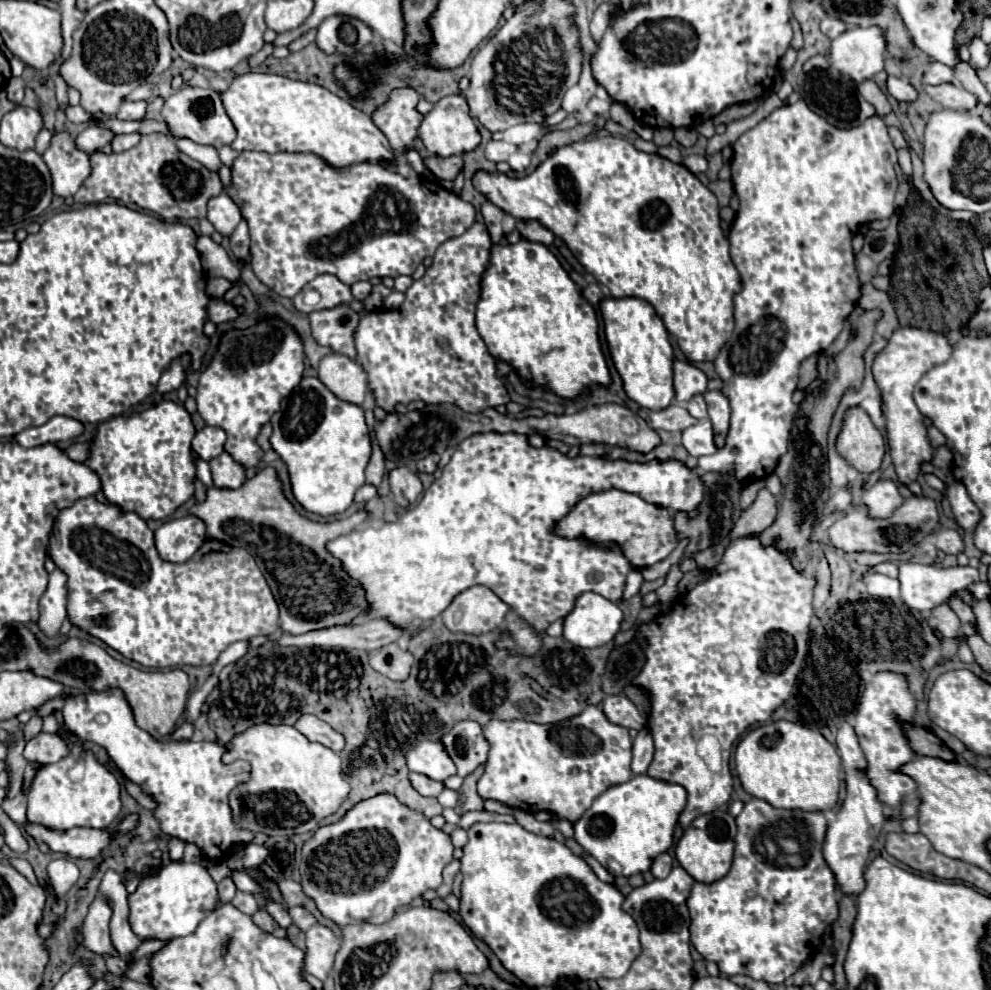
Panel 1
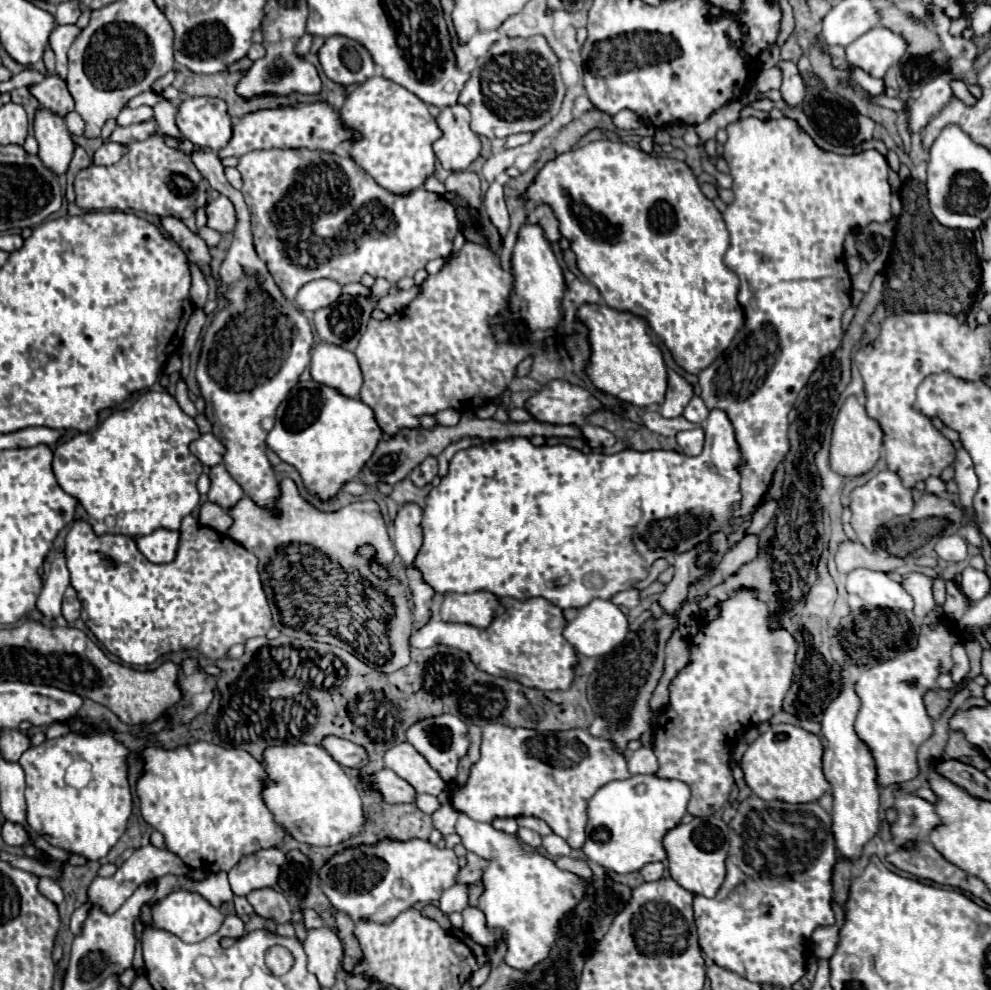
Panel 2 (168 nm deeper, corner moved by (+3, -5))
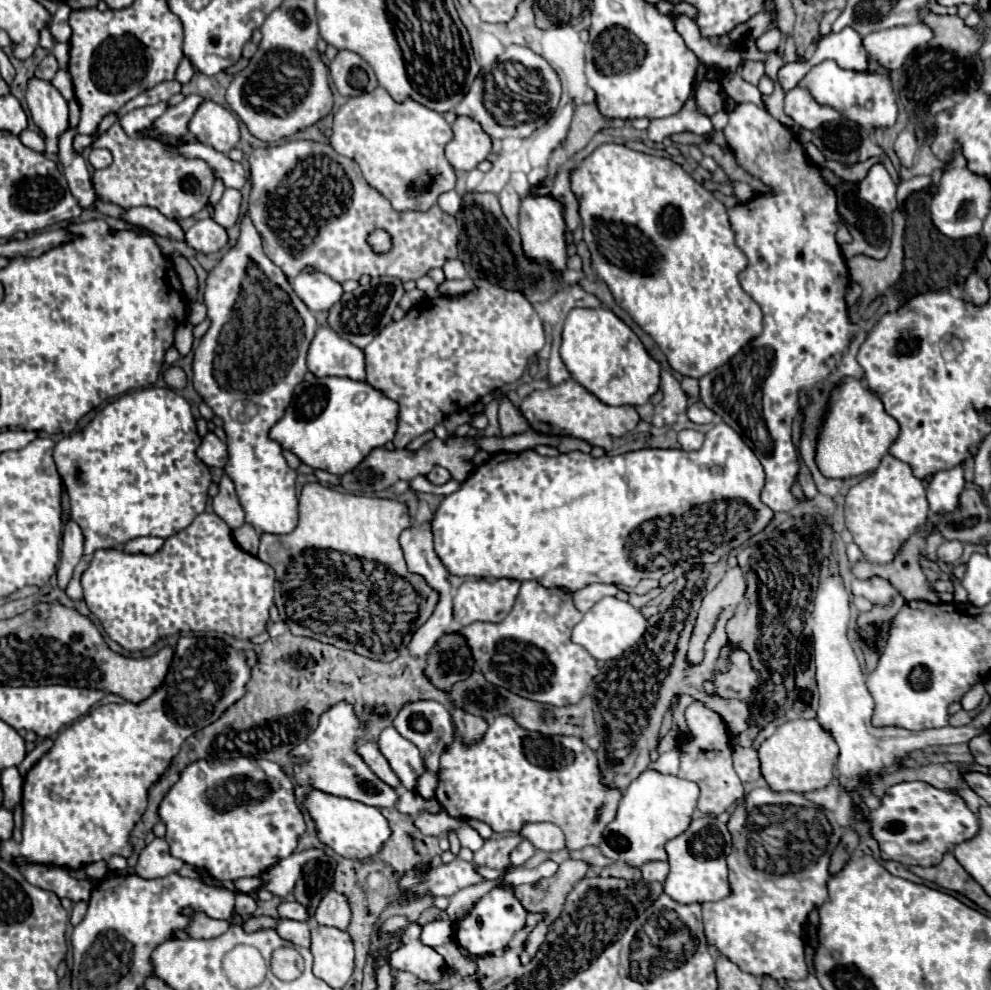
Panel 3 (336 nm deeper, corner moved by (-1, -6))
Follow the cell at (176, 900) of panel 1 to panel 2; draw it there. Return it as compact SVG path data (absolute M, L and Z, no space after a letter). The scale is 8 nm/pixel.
M174 891L152 905L154 927L174 933L186 943L196 943L216 933L224 915L204 897L190 891Z

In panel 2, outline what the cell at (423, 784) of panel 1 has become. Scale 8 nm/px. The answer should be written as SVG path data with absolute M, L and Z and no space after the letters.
M348 769L348 775L352 779L358 779L368 789L378 791L382 795L384 803L390 803L390 805L394 805L394 803L414 803L416 791L404 779L400 779L396 773L392 773L388 769L372 773L372 775L362 775L362 773L358 773L358 769Z

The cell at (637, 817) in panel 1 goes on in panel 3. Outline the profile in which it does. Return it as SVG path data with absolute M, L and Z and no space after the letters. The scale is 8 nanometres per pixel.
M644 770L624 792L618 804L616 818L604 828L600 852L606 858L616 862L624 862L628 866L644 866L646 862L666 860L664 844L682 834L696 810L698 786L690 780L682 780L678 776L666 776L656 770Z

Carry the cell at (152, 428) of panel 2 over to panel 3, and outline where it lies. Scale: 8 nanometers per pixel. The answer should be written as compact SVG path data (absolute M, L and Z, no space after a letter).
M144 388L144 390L136 390L136 392L130 392L130 394L124 394L120 396L116 402L110 402L104 410L100 410L96 414L96 418L80 432L72 432L68 436L64 436L56 446L54 446L54 462L56 462L56 468L58 468L58 474L62 476L62 482L66 486L66 492L70 496L70 506L72 506L72 518L74 522L80 526L82 534L84 534L84 558L78 562L76 570L74 570L74 578L72 582L68 584L66 588L66 594L72 598L72 600L82 600L82 586L80 586L80 574L88 568L88 562L90 562L90 556L94 550L100 550L100 548L120 548L124 546L128 540L132 538L138 538L138 536L160 536L160 538L168 538L176 532L180 532L182 528L186 528L198 514L204 512L206 508L206 492L208 492L208 486L210 486L210 470L206 474L206 466L204 462L200 462L200 458L196 456L196 448L200 446L202 438L198 436L198 430L196 430L196 422L194 422L194 416L192 416L192 410L190 410L190 404L180 396L176 394L174 390L170 388Z

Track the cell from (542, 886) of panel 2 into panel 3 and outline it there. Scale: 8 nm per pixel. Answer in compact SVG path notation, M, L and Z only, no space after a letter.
M460 820L460 828L458 828L458 838L460 838L460 844L462 846L466 846L466 848L470 848L472 852L476 852L476 850L480 850L482 848L482 844L486 842L466 820Z

